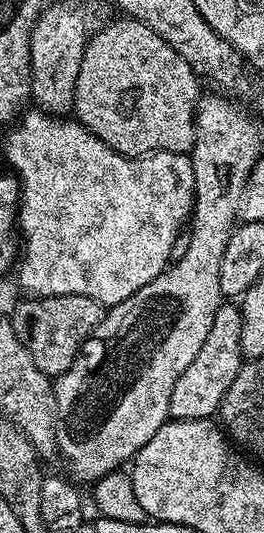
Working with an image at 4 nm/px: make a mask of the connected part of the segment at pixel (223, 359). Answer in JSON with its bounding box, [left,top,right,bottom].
[171,302,244,420]

